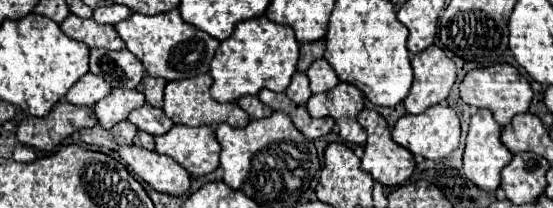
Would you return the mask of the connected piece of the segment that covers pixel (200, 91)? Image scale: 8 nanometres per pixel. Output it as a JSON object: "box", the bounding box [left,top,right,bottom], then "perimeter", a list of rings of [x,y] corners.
{"box":[162,74,250,128],"perimeter":[[[198,74],[194,78],[168,82],[164,88],[164,108],[162,108],[164,114],[174,124],[186,124],[186,126],[200,126],[200,124],[210,126],[210,124],[220,124],[220,122],[228,122],[234,128],[246,126],[250,120],[248,114],[236,102],[228,102],[228,104],[214,102],[214,98],[210,96],[210,84],[212,84],[210,74]]]}

